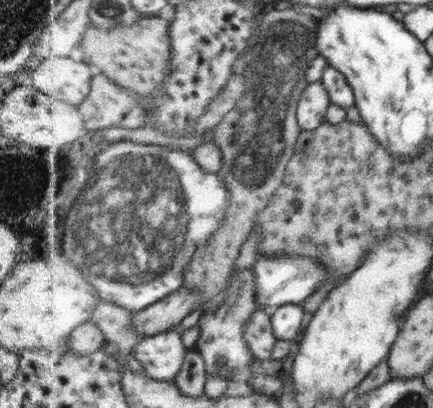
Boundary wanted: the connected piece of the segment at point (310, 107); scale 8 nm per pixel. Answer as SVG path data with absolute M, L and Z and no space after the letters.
M321 80L310 83L297 108L297 118L303 130L314 130L322 125L331 103L331 95Z

